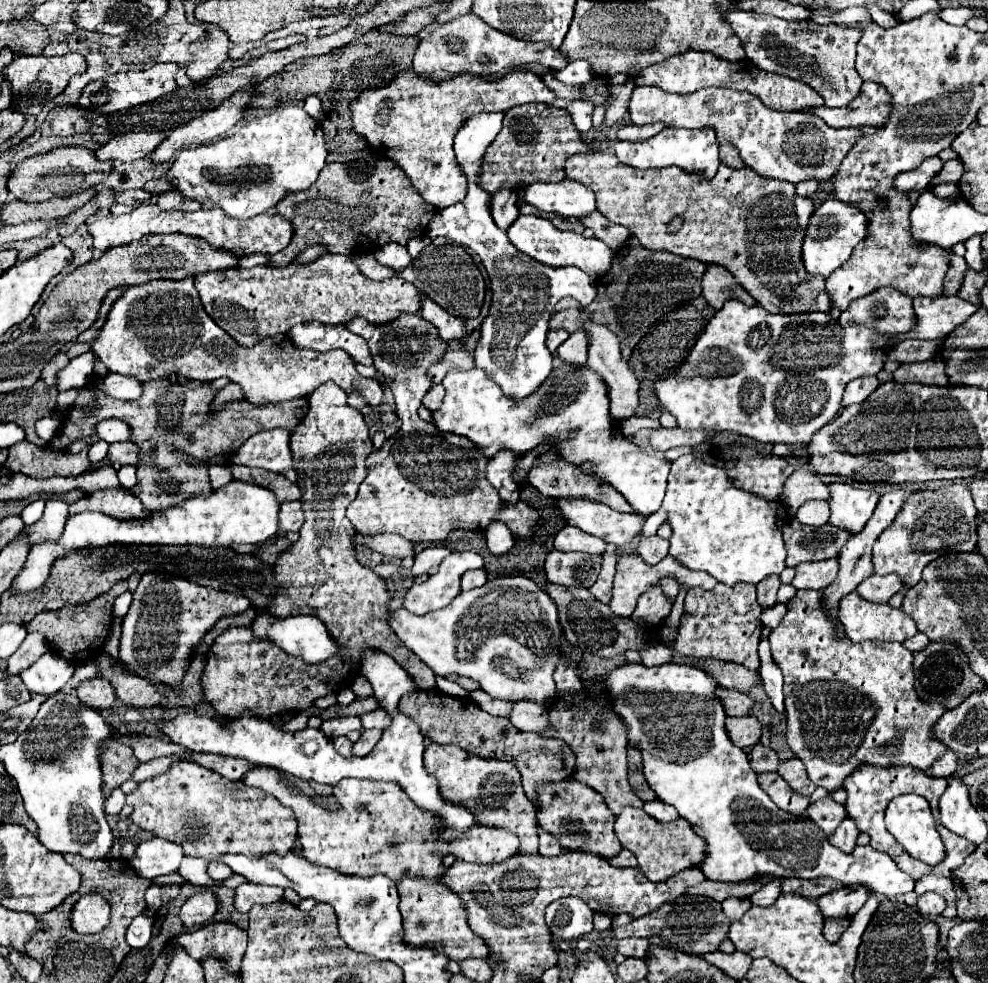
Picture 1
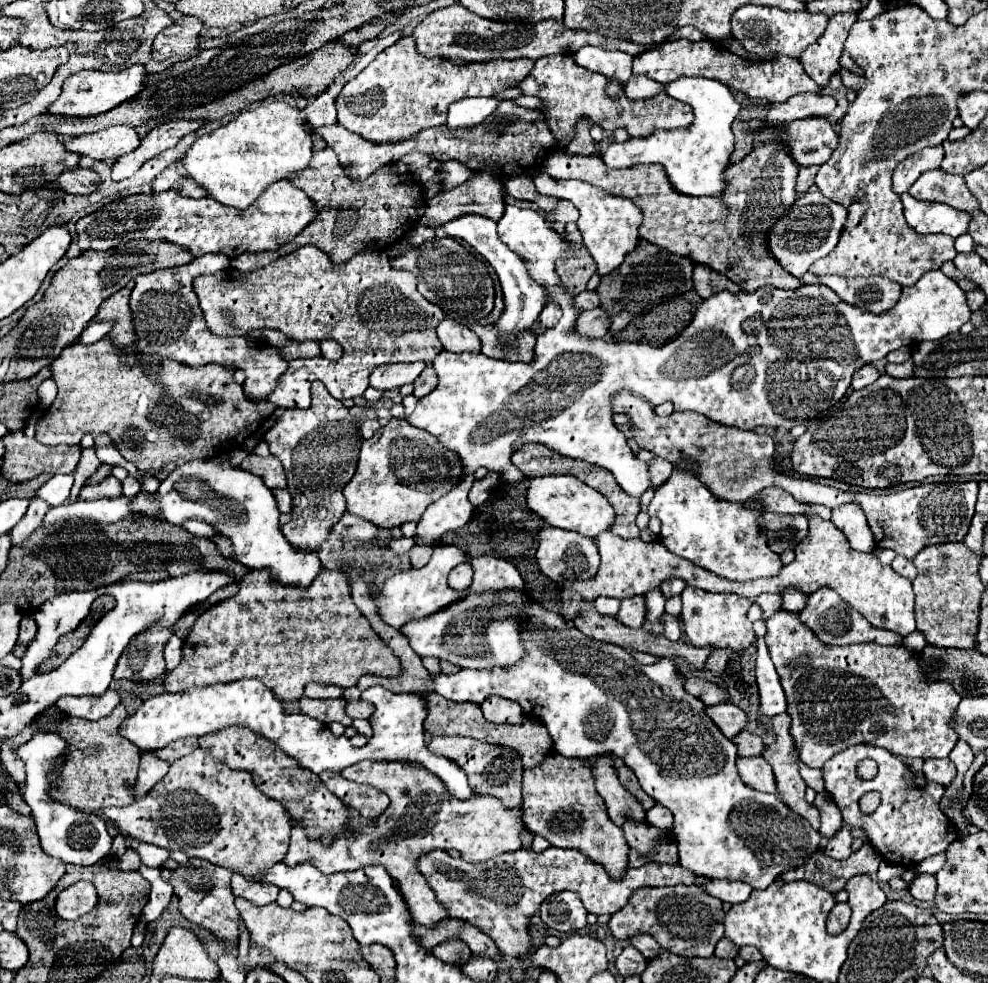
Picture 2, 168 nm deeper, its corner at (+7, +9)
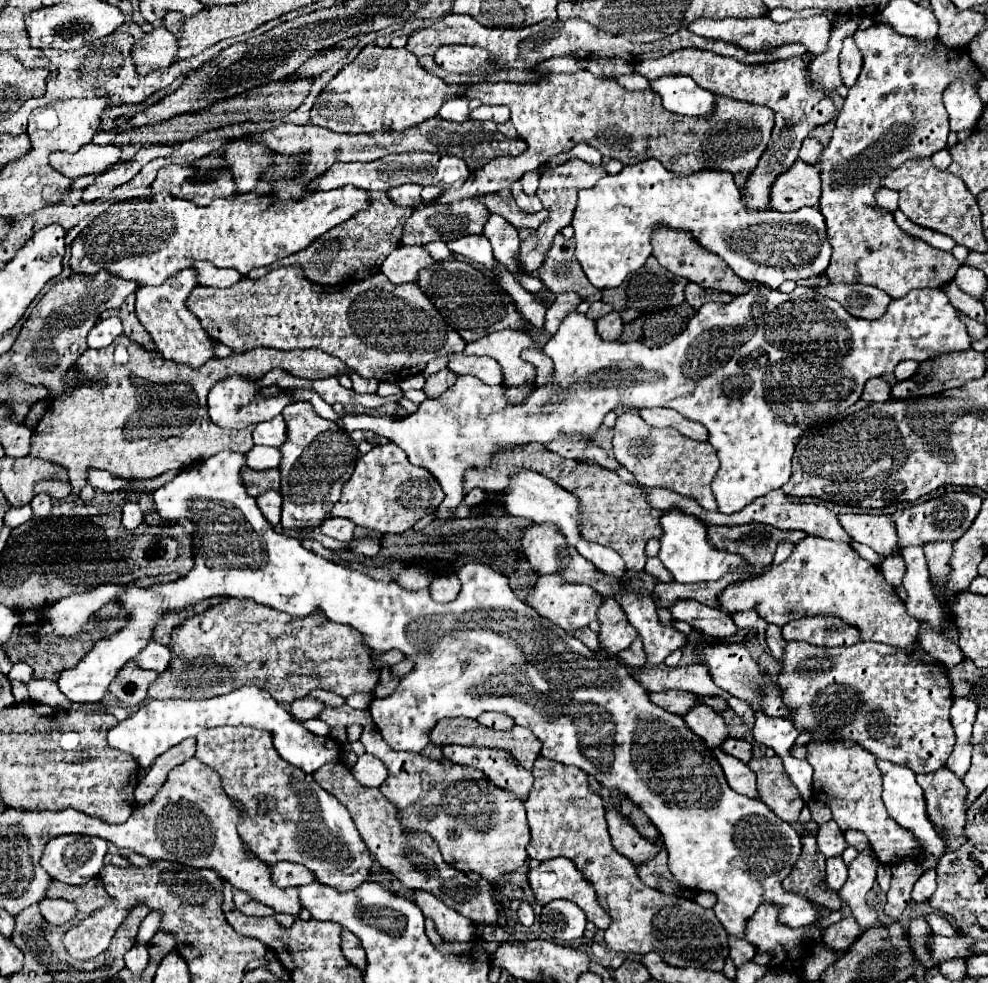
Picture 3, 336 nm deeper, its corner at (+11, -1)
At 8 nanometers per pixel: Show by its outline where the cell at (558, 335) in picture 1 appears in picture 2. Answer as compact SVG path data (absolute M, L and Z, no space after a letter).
M547 303L545 309L543 309L541 315L539 315L539 323L541 323L541 327L545 327L545 329L557 325L559 319L561 319L561 307L555 305L555 303Z

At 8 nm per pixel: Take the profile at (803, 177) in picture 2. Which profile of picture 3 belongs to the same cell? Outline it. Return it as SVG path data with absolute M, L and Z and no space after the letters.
M799 159L793 163L793 167L789 167L789 171L783 171L771 187L771 201L769 201L769 209L773 211L781 211L781 213L789 213L789 211L797 211L801 207L817 207L821 197L821 179L819 179L819 169L815 165L807 165L801 163Z

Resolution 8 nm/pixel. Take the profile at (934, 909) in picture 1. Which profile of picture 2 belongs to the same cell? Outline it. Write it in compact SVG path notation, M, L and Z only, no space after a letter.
M919 875L919 877L913 879L913 883L909 887L909 893L919 901L931 903L933 897L935 897L935 889L937 889L937 883L935 883L933 875Z

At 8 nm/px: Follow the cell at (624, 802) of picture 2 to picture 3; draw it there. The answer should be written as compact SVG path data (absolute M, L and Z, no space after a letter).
M615 809L607 811L607 823L615 851L625 855L633 865L647 863L657 855L657 851L661 851L661 847L645 841L627 819L621 819L621 815Z

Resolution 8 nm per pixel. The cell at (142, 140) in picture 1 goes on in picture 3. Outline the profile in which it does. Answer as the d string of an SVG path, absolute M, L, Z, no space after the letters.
M87 143L77 153L53 153L49 163L55 171L63 173L69 179L77 179L89 173L103 173L119 161L121 149L115 145L95 145Z

